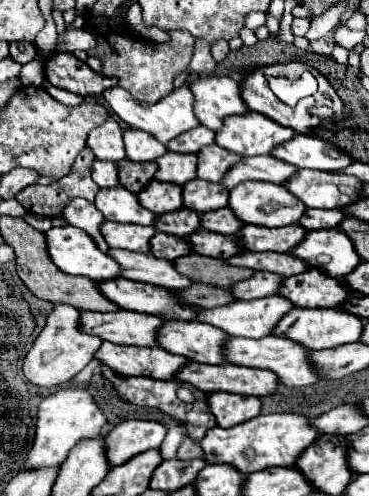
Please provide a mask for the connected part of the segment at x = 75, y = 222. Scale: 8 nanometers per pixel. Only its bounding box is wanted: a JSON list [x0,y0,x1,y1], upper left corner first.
[63,199,109,253]

